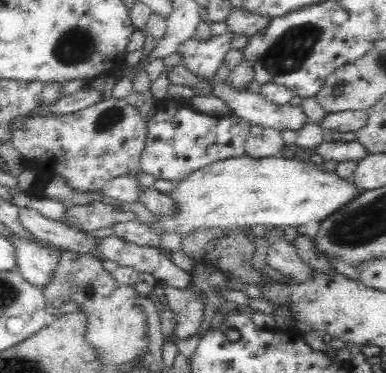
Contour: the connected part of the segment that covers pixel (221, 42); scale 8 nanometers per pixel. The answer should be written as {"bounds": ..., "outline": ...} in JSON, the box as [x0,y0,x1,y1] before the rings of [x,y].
{"bounds":[178,31,237,77],"outline":[[[226,31],[205,41],[195,38],[185,41],[186,43],[182,43],[178,49],[178,54],[183,59],[182,65],[198,77],[212,77],[223,63],[228,51],[233,49],[232,40],[235,35],[237,34]]]}

